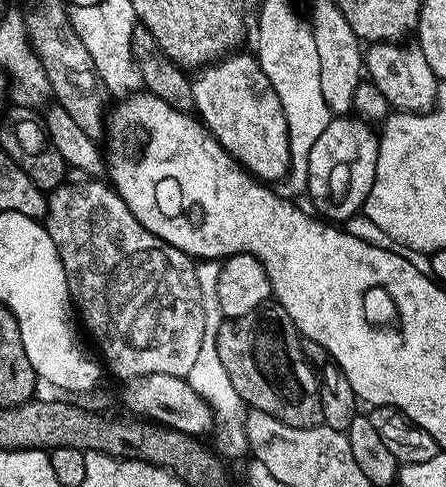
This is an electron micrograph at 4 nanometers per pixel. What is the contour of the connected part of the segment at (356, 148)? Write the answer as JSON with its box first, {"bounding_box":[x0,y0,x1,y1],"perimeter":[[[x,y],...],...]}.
{"bounding_box":[306,116,380,222],"perimeter":[[[358,116],[333,117],[310,150],[306,190],[314,209],[330,222],[346,222],[357,215],[373,188],[380,153],[379,135],[365,119]]]}

